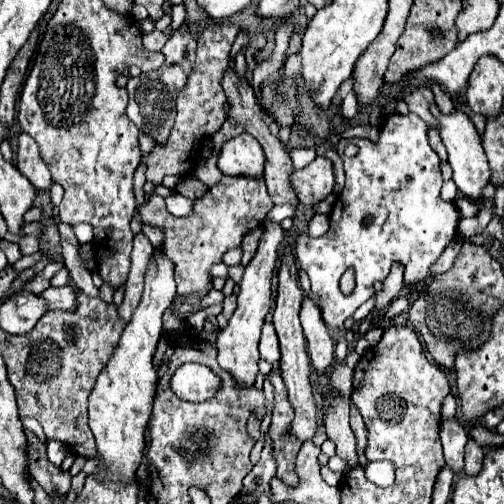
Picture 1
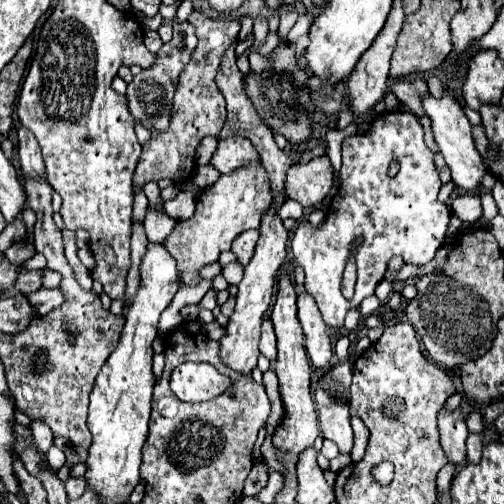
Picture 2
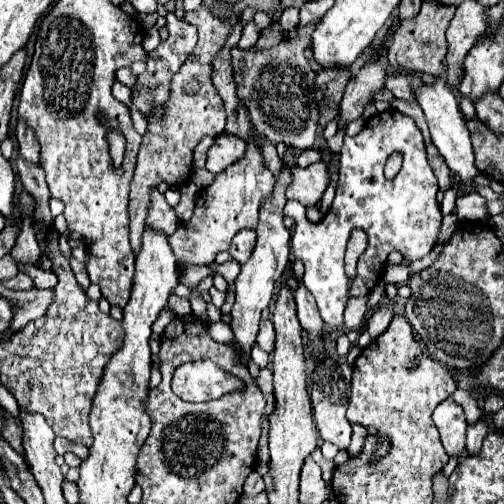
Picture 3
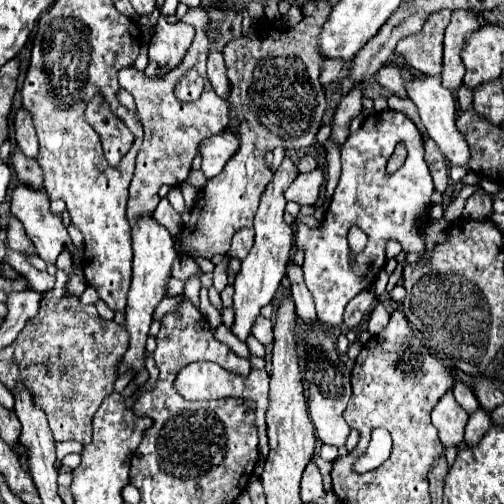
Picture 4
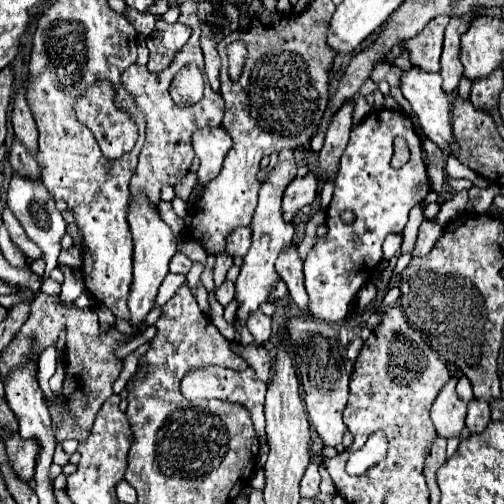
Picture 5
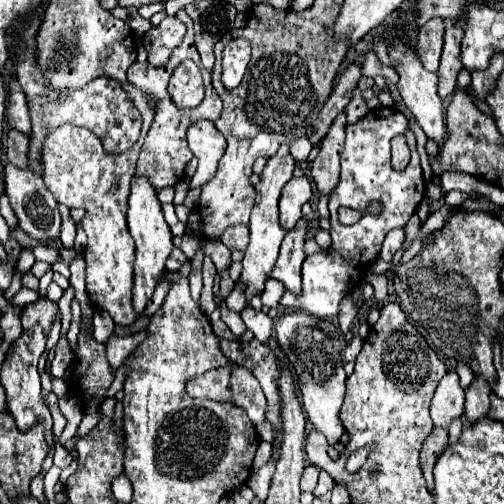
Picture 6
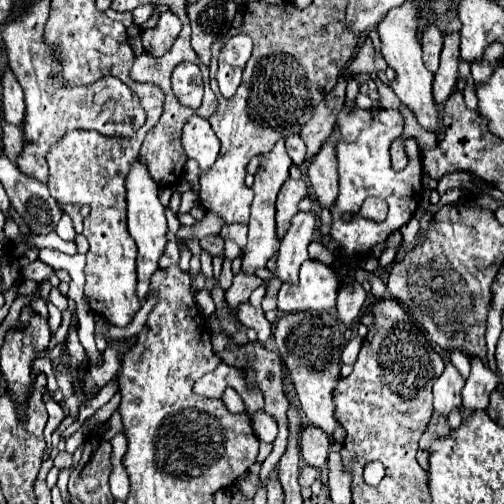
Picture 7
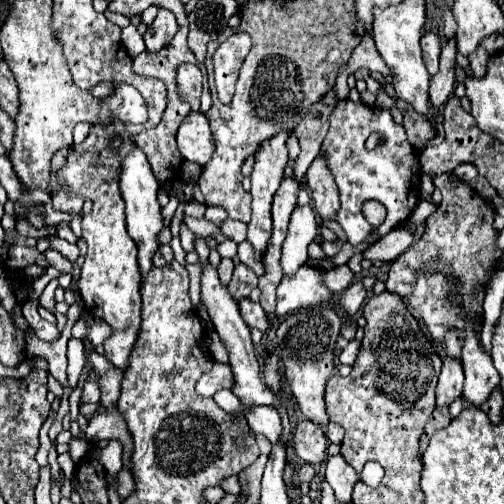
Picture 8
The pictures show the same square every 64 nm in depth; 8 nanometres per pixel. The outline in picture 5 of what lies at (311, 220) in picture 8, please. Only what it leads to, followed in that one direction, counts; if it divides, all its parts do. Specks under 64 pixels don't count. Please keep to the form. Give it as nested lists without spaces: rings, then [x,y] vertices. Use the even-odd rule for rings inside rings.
[[[294,246],[286,248],[280,254],[280,260],[276,260],[276,272],[288,284],[288,292],[290,292],[294,304],[306,316],[310,316],[310,312],[308,312],[308,292],[304,288],[304,278],[302,278],[302,260],[298,258],[298,252],[296,252]]]

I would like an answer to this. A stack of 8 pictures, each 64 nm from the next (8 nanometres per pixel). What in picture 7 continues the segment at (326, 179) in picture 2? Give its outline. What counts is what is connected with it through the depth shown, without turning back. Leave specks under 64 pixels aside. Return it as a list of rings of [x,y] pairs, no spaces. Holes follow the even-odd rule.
[[[288,178],[282,184],[282,190],[280,190],[278,200],[276,200],[276,230],[278,230],[278,238],[282,238],[288,232],[288,228],[292,224],[292,218],[296,216],[298,204],[306,196],[308,196],[308,186],[306,186],[306,182],[302,178],[300,180]]]

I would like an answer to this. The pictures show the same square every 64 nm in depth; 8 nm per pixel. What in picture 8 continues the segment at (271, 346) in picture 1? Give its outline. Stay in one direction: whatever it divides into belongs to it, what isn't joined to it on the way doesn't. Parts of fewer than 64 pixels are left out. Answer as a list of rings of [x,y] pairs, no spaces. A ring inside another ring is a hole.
[[[248,298],[240,300],[240,316],[244,318],[244,322],[250,326],[250,328],[258,328],[262,332],[261,344],[264,347],[267,343],[268,332],[268,318],[266,318],[266,312],[262,310],[262,306],[258,302],[252,302]]]

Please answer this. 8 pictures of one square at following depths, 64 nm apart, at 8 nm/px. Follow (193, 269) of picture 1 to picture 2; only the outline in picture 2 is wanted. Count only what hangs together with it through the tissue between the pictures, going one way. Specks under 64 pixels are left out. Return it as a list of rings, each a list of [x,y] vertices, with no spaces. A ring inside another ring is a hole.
[[[246,166],[236,172],[222,174],[218,182],[202,190],[196,198],[196,212],[190,220],[178,220],[174,230],[164,240],[164,248],[178,262],[178,278],[184,286],[196,286],[202,282],[200,270],[218,260],[224,250],[232,248],[232,242],[240,232],[258,228],[262,216],[272,208],[272,192],[268,174],[262,166]]]

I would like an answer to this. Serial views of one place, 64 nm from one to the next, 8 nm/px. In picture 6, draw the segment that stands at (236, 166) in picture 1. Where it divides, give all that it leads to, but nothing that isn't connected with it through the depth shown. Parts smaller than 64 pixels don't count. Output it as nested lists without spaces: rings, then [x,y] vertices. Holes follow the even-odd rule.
[[[200,120],[188,128],[188,146],[192,154],[198,158],[198,170],[190,180],[190,189],[200,188],[212,176],[216,176],[218,162],[224,154],[226,140],[220,132],[216,132],[216,126],[208,120]]]

